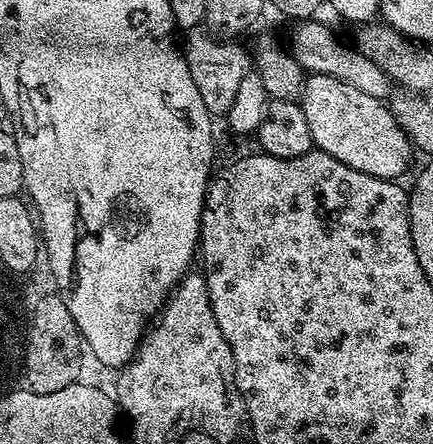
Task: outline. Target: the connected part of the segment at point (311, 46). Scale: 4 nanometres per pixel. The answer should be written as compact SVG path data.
M307 18L297 21L293 26L295 28L292 51L303 73L340 78L340 82L348 82L348 86L356 86L364 90L364 94L372 94L372 98L377 100L385 101L391 95L392 81L388 74L384 74L384 70L380 70L380 66L376 66L372 58L360 54L360 50L354 47L353 43L346 41L345 44L344 41L337 40L330 33L328 25L321 24L318 18Z

